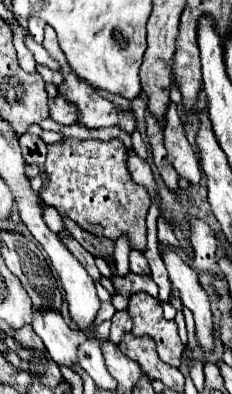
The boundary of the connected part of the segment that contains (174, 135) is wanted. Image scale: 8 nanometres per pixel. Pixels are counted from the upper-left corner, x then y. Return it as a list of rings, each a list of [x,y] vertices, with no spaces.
[[[168,104],[166,112],[166,128],[164,128],[164,144],[168,150],[168,160],[176,168],[178,176],[186,178],[190,184],[200,182],[200,164],[192,150],[192,146],[186,140],[184,124],[176,112],[176,104]]]

